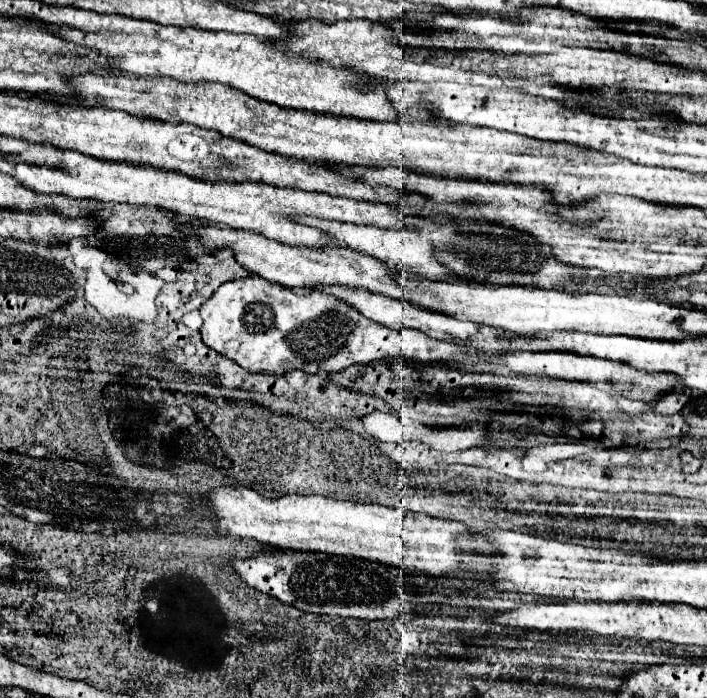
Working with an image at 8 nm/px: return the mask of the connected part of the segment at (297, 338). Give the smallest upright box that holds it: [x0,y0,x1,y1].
[201,276,413,374]

